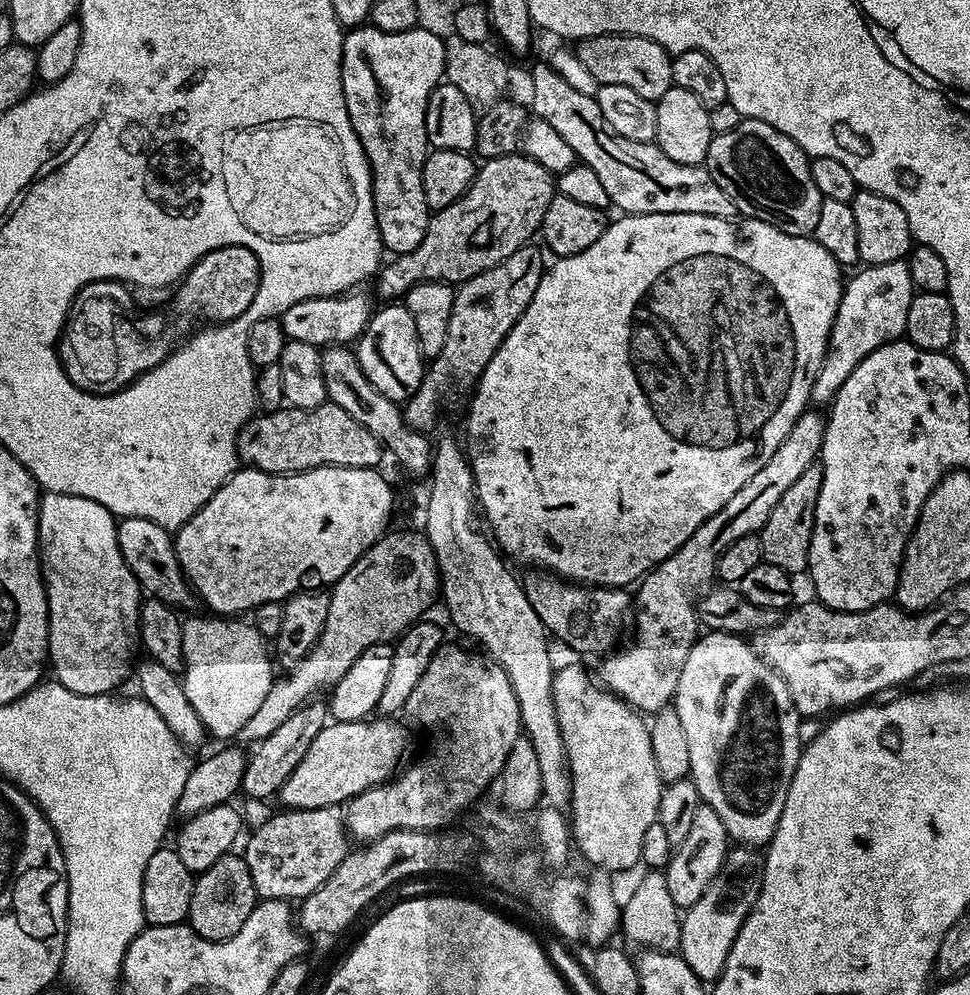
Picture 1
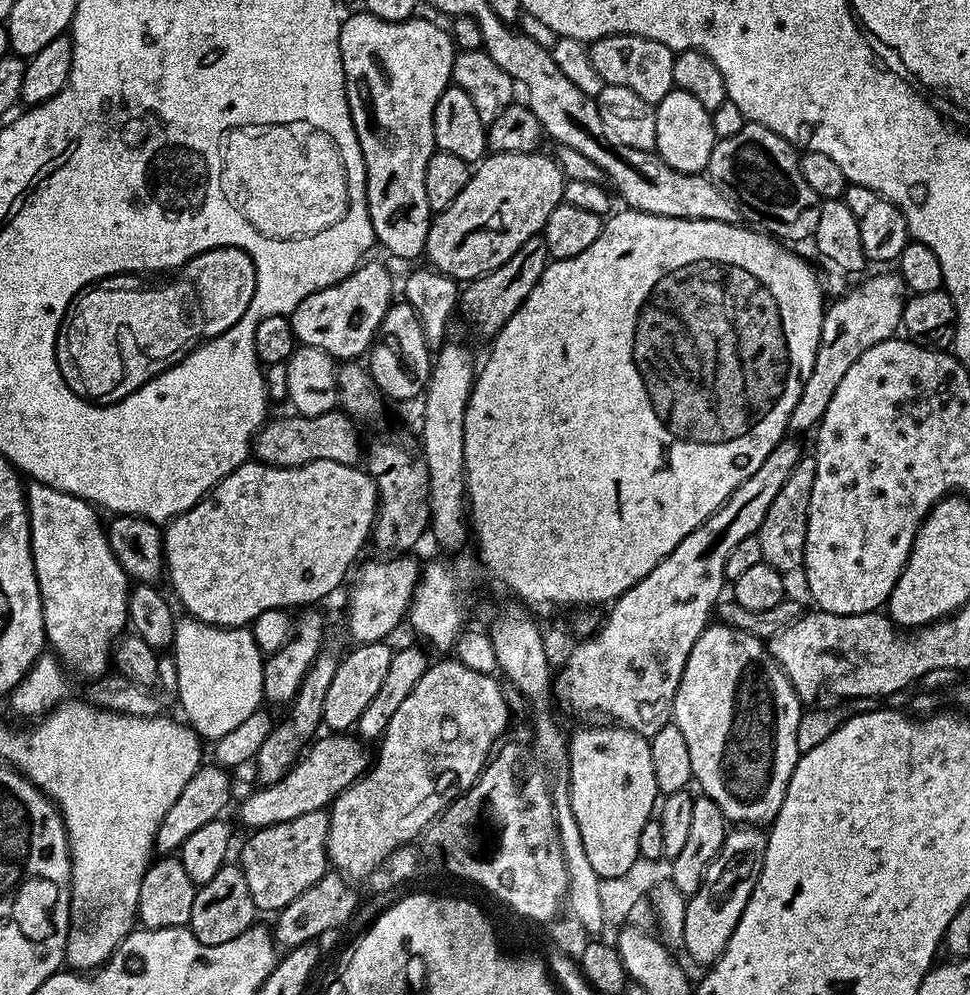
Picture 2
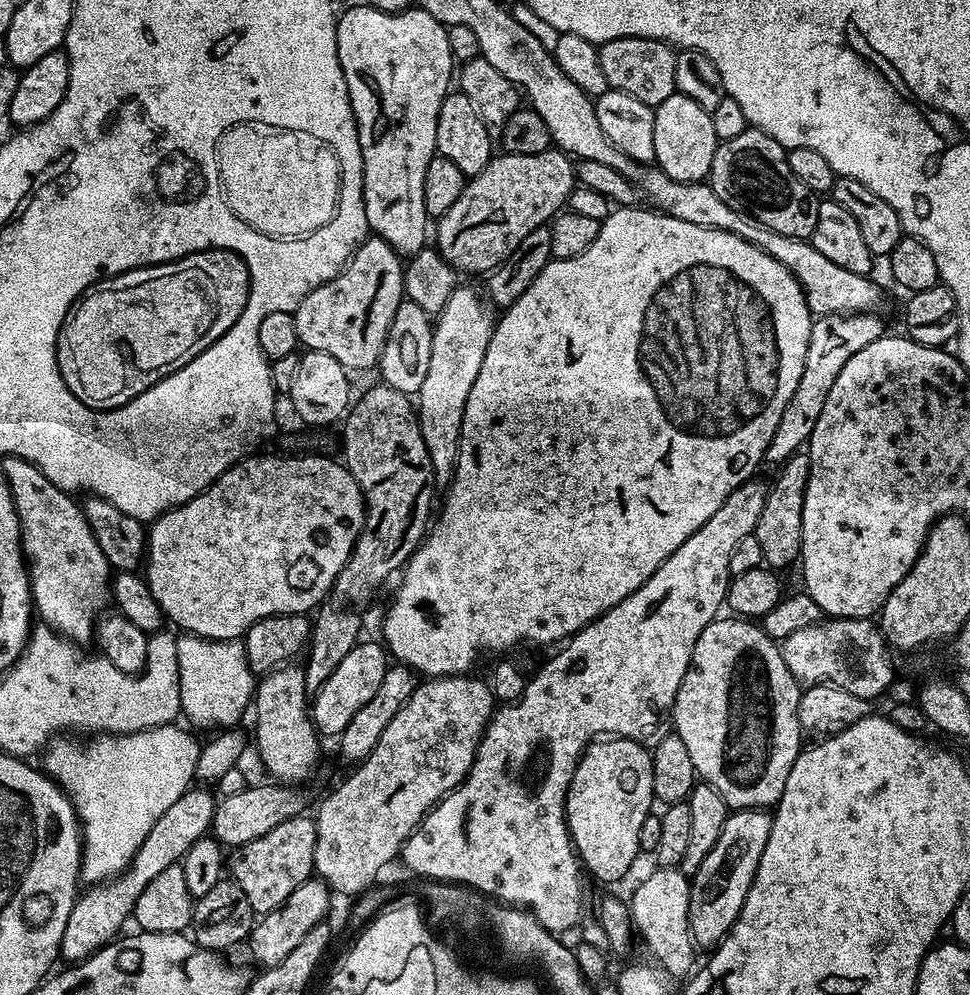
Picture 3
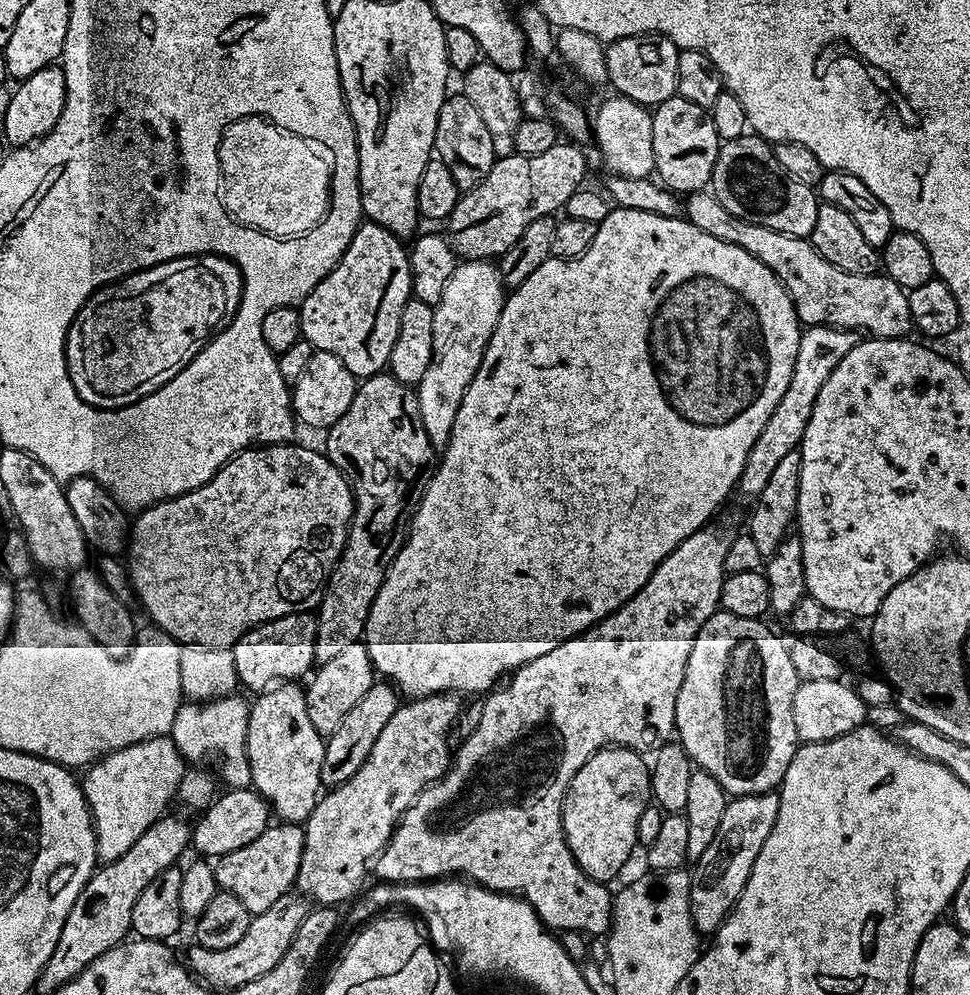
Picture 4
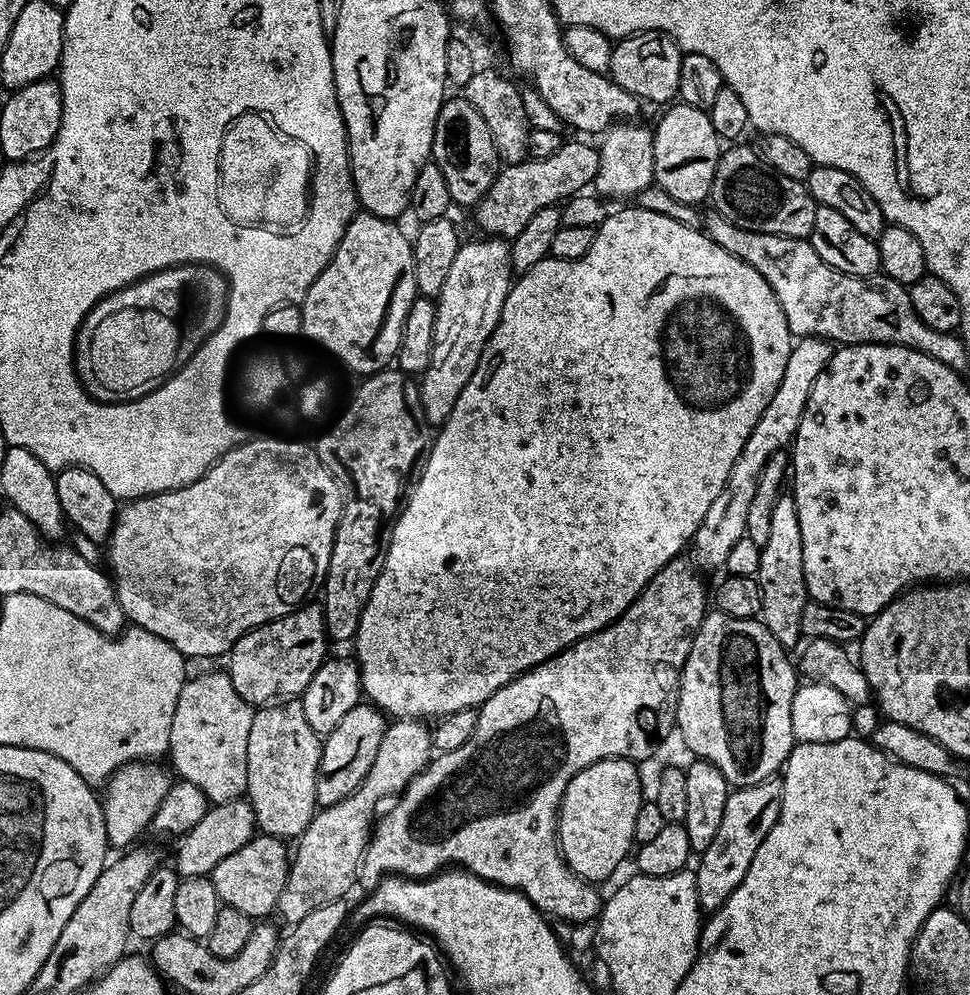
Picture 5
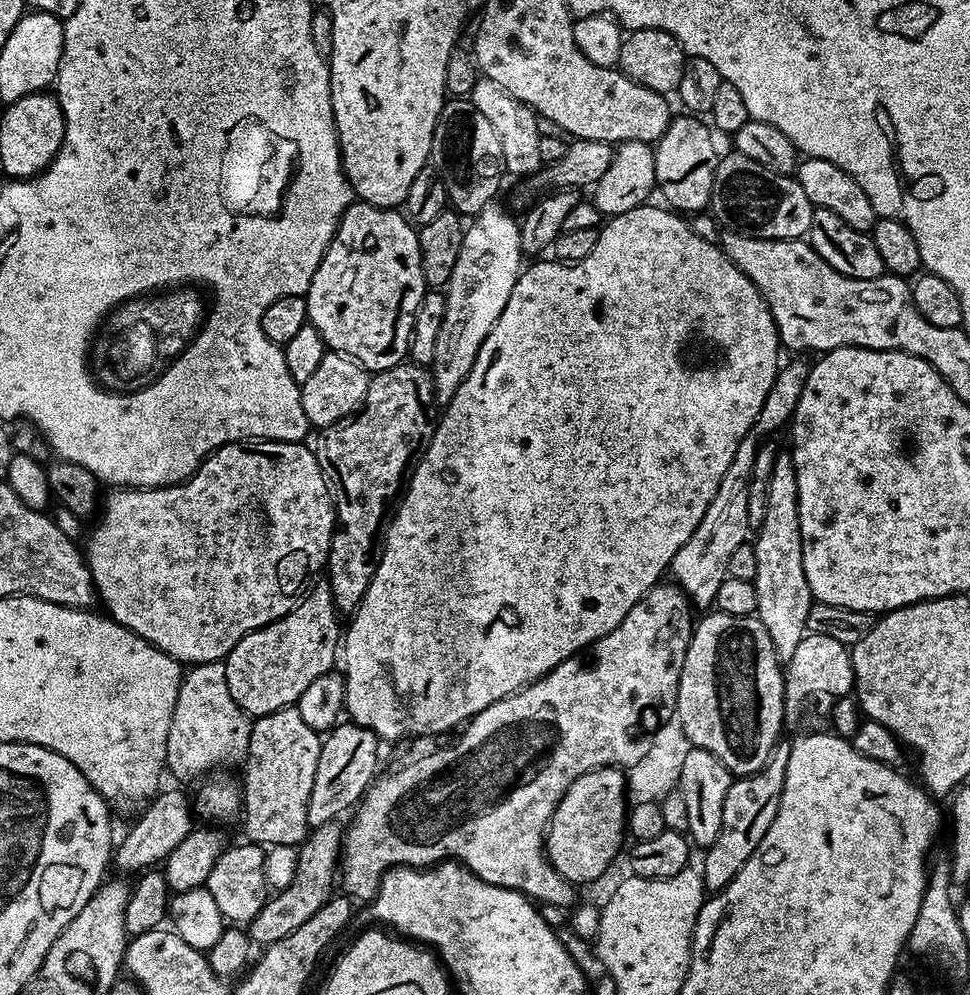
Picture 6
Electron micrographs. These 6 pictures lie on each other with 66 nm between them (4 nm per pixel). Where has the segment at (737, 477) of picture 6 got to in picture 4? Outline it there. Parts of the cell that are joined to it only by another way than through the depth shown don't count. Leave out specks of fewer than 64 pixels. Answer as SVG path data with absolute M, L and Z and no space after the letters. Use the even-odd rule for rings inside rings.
M813 324L805 327L800 333L798 342L798 358L794 358L794 374L790 378L790 386L786 386L786 394L782 394L782 402L774 406L774 414L770 414L769 421L762 428L758 442L754 442L750 450L750 458L746 458L746 466L740 475L738 492L748 498L755 498L762 494L766 481L777 467L785 454L797 451L802 442L802 434L806 434L806 422L810 422L810 410L818 398L818 390L826 383L826 378L854 350L858 342L855 331L847 328L831 328L828 324Z

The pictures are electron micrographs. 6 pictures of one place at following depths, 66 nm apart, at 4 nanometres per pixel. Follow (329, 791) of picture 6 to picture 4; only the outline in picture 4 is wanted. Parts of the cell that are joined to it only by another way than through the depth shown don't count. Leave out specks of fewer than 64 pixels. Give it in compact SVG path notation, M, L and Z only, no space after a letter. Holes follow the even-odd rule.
M376 682L351 707L346 714L346 718L343 718L338 728L327 737L324 745L320 783L325 789L337 788L339 784L354 778L354 774L358 774L358 770L362 766L362 762L366 762L366 758L370 754L370 749L374 746L378 734L382 734L386 722L390 722L390 718L394 718L394 714L399 710L401 703L401 693L393 685L387 682Z

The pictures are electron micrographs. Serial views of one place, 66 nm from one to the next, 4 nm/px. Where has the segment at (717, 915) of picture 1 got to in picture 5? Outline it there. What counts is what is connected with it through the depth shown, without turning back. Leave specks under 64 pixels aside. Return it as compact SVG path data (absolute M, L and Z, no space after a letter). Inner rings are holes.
M773 778L729 791L718 834L714 834L714 842L699 853L700 865L694 868L698 902L705 913L711 914L723 906L726 898L738 890L742 878L746 878L746 870L750 870L750 862L754 862L754 854L758 854L758 846L762 846L766 834L770 834L770 830L774 830L774 822L778 822L783 789L783 779Z

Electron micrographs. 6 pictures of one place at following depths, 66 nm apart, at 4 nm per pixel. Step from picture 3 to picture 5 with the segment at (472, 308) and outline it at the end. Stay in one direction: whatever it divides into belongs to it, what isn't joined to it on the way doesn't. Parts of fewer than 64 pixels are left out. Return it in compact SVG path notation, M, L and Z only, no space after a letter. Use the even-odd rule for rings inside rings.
M480 238L461 243L458 254L454 254L454 262L450 266L450 274L442 286L436 301L436 321L434 322L434 346L430 354L428 368L422 373L419 381L422 394L422 406L426 410L426 418L434 426L442 425L450 418L450 410L454 410L454 402L458 402L458 394L466 390L466 382L470 382L470 374L478 370L478 358L482 358L482 350L494 334L500 321L502 306L508 297L508 290L514 283L512 257L510 248L500 238Z

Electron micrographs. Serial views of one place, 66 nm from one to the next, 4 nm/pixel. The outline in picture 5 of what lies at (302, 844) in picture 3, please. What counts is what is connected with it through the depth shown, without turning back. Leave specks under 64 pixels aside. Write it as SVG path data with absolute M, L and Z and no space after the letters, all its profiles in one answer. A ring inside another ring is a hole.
M256 834L250 842L246 842L246 846L242 846L242 850L226 854L226 858L214 866L210 879L223 907L233 908L253 918L264 918L268 911L271 913L275 909L282 886L286 886L289 863L290 848L285 841L276 836Z

